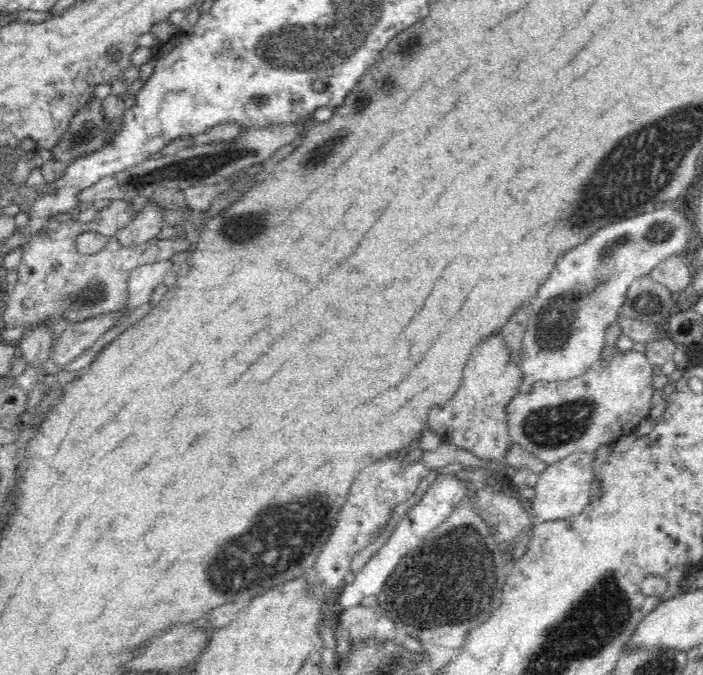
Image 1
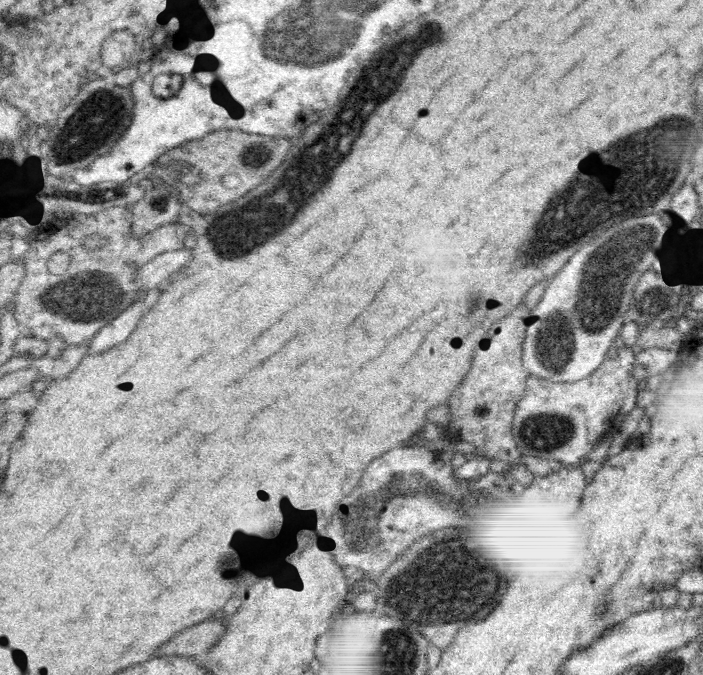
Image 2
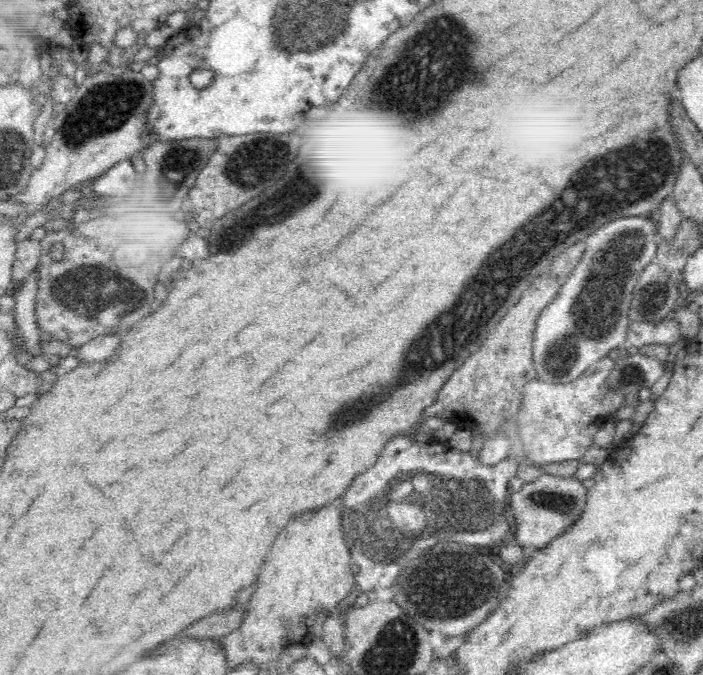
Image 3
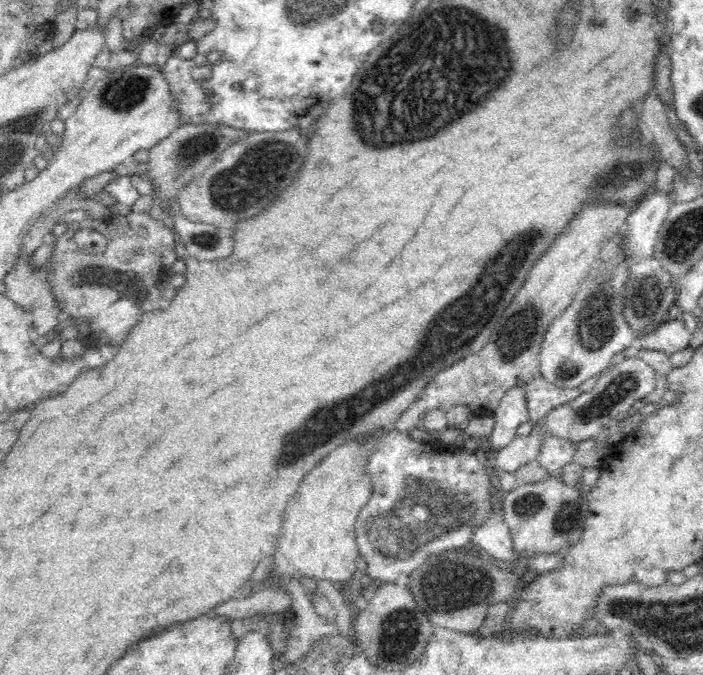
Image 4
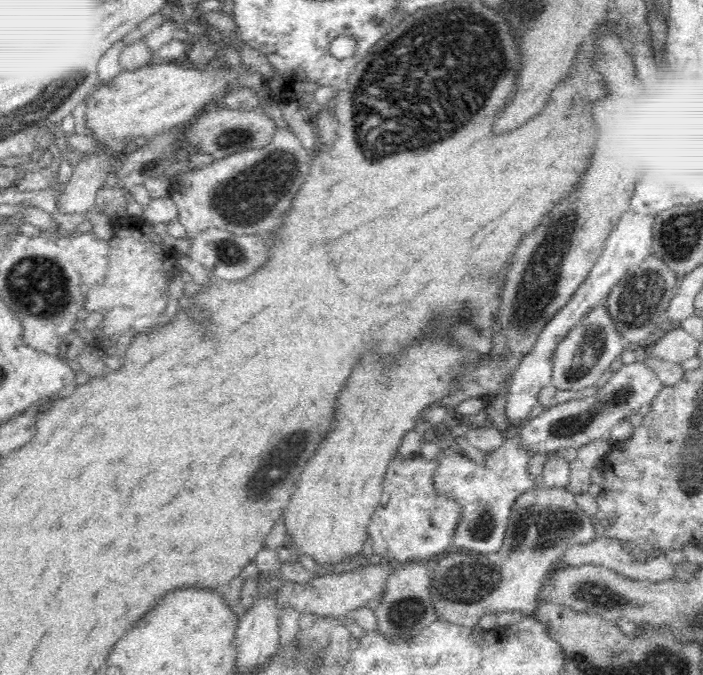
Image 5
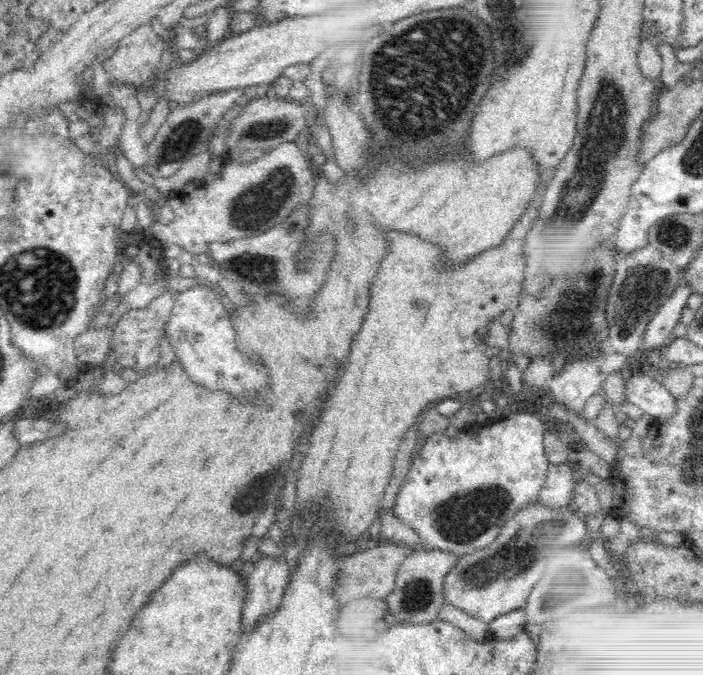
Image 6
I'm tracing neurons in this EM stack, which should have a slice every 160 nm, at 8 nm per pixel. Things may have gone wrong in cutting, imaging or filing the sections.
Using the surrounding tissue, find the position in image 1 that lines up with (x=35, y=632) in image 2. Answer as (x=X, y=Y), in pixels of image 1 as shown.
(x=35, y=632)

